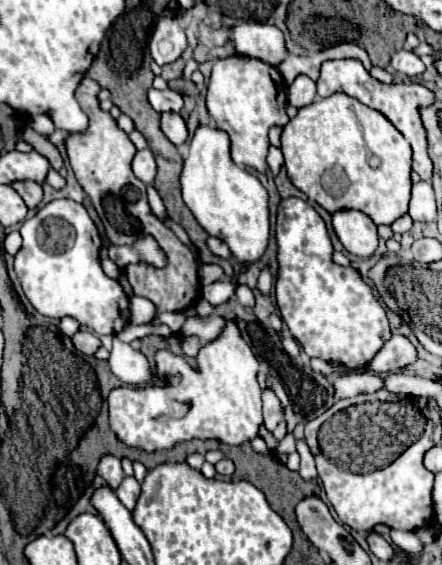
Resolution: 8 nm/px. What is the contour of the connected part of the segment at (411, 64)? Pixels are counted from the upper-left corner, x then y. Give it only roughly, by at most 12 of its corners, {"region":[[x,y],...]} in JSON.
{"region":[[397,50],[391,66],[407,76],[425,72],[425,64],[411,50]]}

